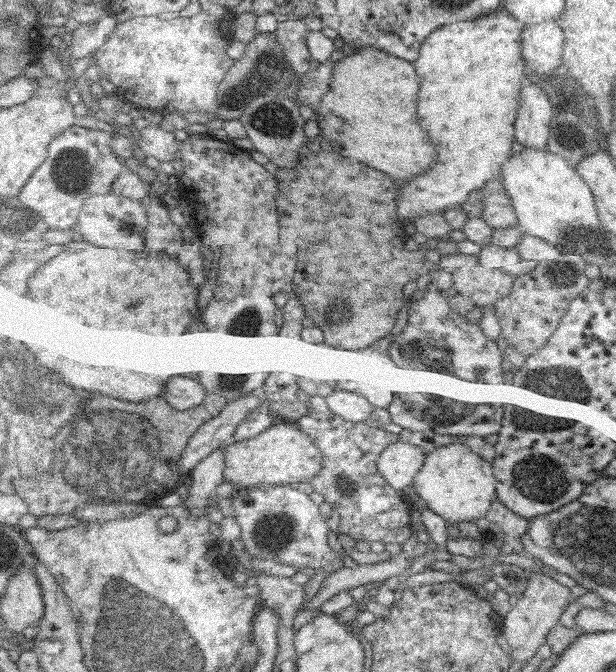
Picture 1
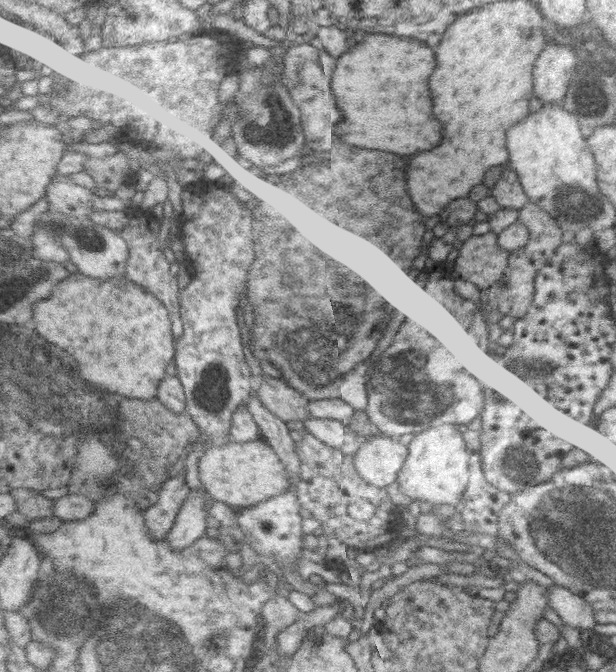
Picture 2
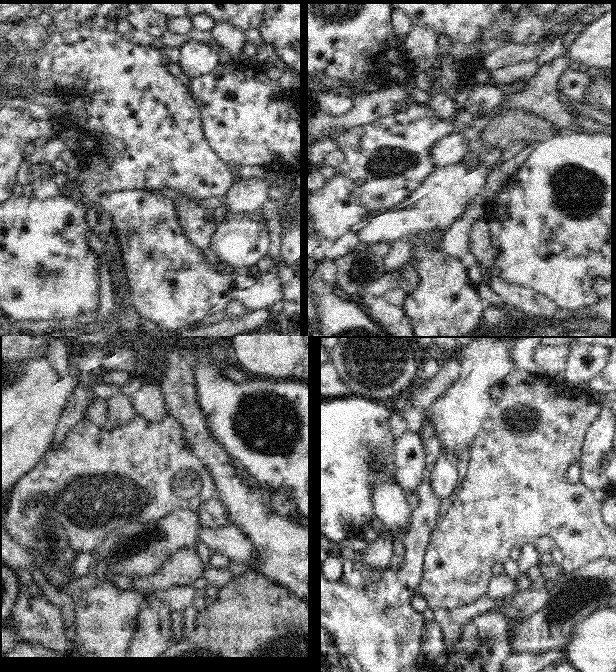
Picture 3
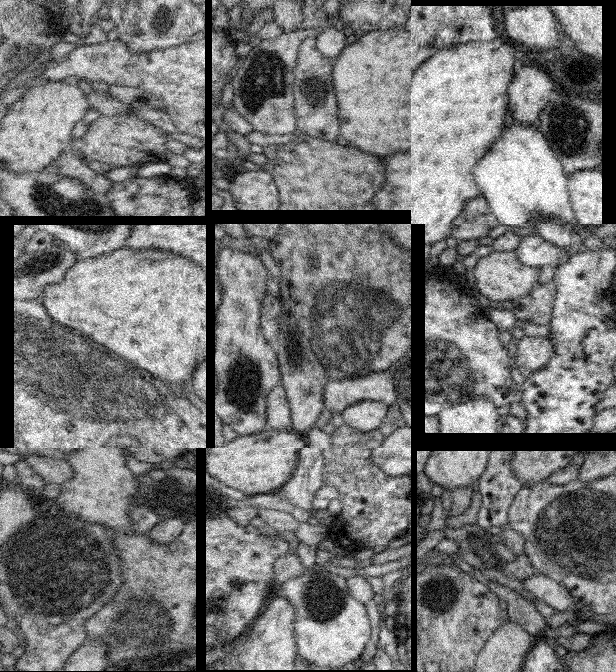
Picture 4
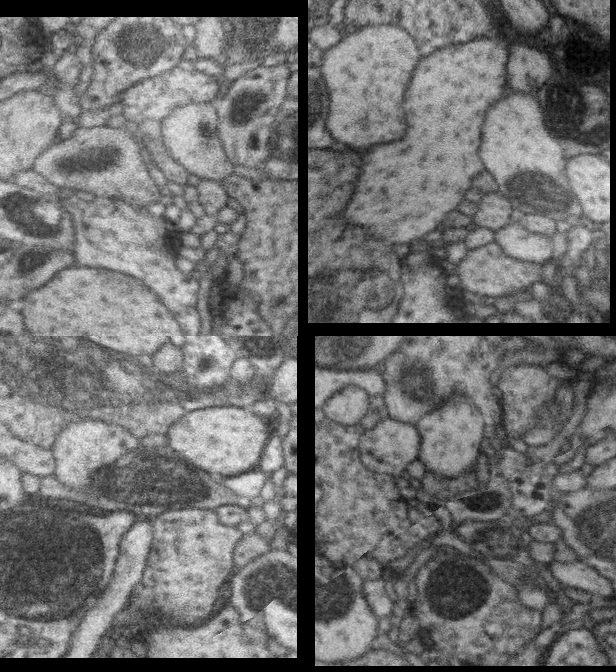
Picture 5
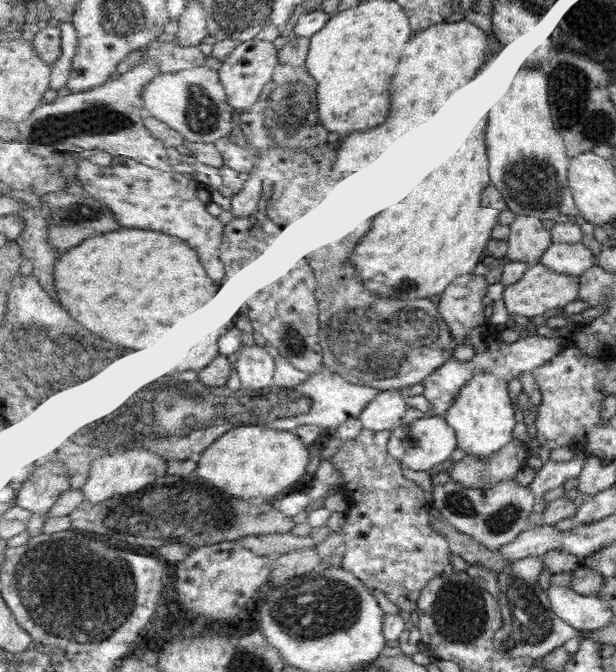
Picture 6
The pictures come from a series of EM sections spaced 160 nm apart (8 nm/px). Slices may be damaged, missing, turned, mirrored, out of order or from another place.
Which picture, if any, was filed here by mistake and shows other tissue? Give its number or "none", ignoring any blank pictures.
3

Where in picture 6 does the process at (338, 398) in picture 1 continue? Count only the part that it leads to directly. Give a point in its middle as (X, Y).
(386, 412)

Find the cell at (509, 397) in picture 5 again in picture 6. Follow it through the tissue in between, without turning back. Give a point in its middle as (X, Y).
(596, 363)

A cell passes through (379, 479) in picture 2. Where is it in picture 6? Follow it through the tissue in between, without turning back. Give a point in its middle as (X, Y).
(430, 442)

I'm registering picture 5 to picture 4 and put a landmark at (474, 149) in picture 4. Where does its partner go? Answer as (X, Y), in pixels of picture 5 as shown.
(478, 133)

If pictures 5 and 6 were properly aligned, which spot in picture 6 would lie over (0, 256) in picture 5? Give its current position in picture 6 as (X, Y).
(29, 220)

